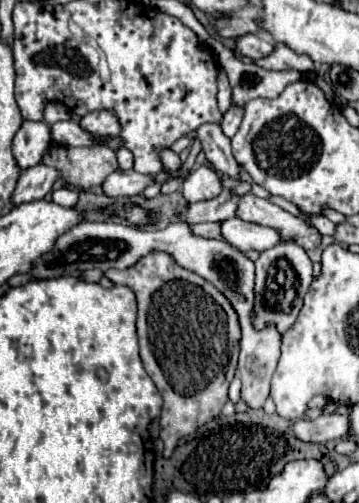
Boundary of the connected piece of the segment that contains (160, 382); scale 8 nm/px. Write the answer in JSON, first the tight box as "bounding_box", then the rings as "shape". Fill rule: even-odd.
{"bounding_box":[106,252,240,458],"shape":[[[150,252],[140,258],[136,266],[126,270],[108,270],[106,278],[114,284],[122,284],[134,290],[138,298],[138,342],[144,368],[156,388],[160,390],[164,404],[160,416],[160,438],[164,440],[164,458],[170,458],[178,446],[178,440],[188,432],[196,432],[206,422],[220,416],[222,406],[228,400],[228,386],[234,378],[240,354],[240,322],[230,300],[208,280],[192,270],[176,264],[168,252]]]}

